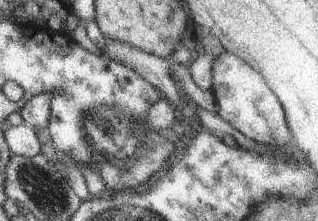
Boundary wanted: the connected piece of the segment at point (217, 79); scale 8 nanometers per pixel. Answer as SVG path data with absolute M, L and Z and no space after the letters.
M228 53L218 54L212 62L212 85L218 114L229 122L235 130L263 146L279 146L291 144L293 141L286 114L275 93L265 83L259 71L251 68L242 58Z

